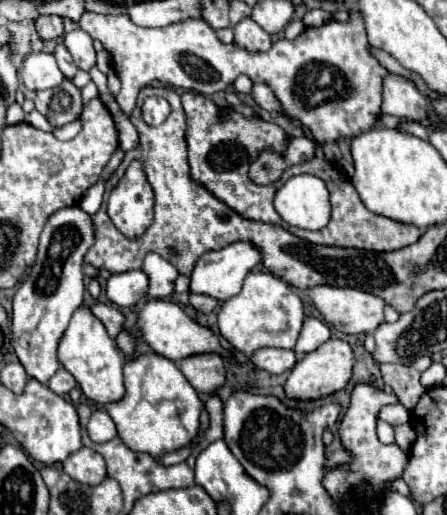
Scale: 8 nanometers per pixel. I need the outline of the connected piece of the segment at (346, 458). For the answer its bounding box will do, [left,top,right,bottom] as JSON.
[325,433,352,467]

